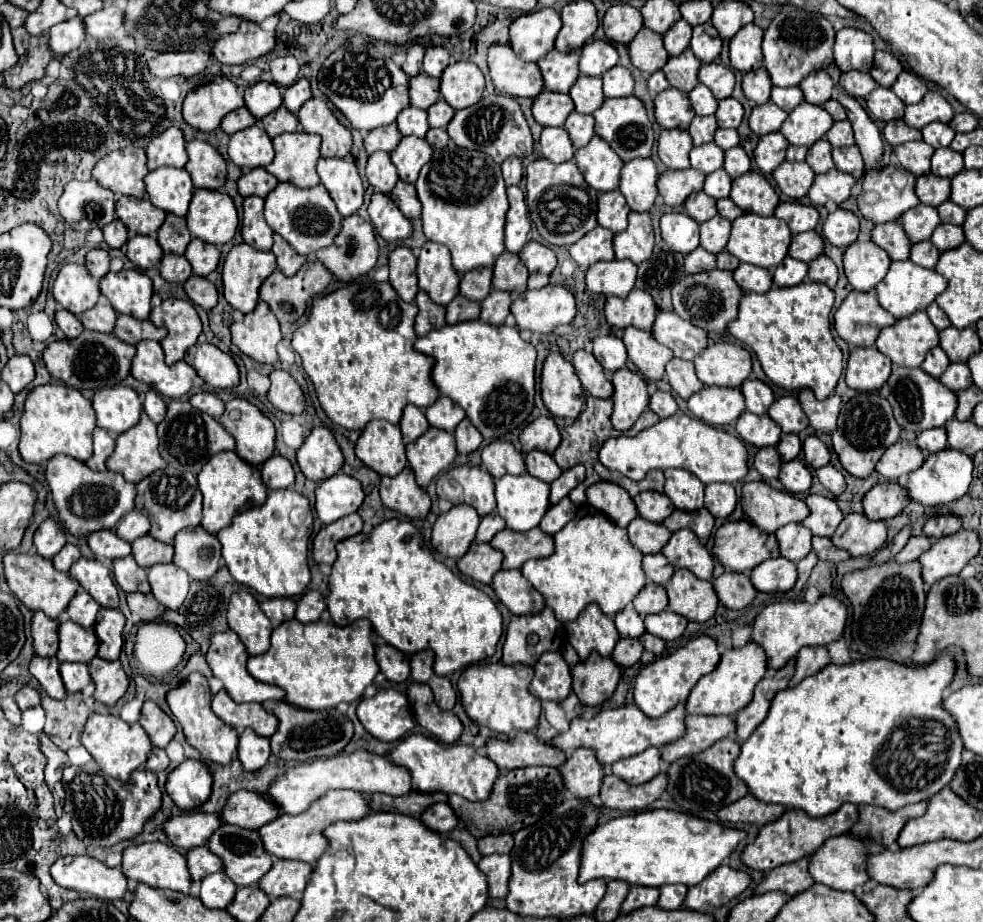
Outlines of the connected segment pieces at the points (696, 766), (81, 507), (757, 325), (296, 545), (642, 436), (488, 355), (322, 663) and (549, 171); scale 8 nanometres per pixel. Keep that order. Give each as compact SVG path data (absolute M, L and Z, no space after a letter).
M722 738L700 754L672 762L666 768L666 776L668 776L666 794L672 798L672 802L678 806L680 812L686 812L702 820L718 822L716 812L720 808L726 808L728 804L740 800L740 796L748 794L748 788L744 788L744 784L740 784L740 780L736 780L736 774L732 772L732 764L738 758L738 754L740 754L740 746L730 738Z
M58 454L52 460L48 460L46 480L52 490L52 498L60 514L60 520L72 536L88 536L96 530L114 528L118 520L134 508L136 498L134 484L126 482L120 474L110 470L106 472L90 470L82 460L76 460L72 456Z
M802 282L790 288L774 286L768 294L744 294L738 318L728 330L746 348L756 352L770 382L786 390L810 388L818 400L830 396L842 376L842 352L830 330L834 292L826 284Z
M288 488L288 490L270 492L268 500L260 508L240 512L238 516L234 516L232 524L220 530L216 536L222 544L222 558L236 582L246 584L254 588L258 594L264 594L268 598L292 598L302 594L310 582L308 540L312 536L312 530L314 530L314 516L308 498Z
M670 416L640 432L638 436L618 436L604 442L600 448L600 462L608 470L616 470L632 480L642 480L648 470L684 468L698 476L704 484L712 482L738 482L748 474L748 450L738 436L704 424L698 418Z
M480 320L448 324L420 336L414 348L436 358L432 372L438 390L464 408L466 416L484 438L498 438L518 428L534 408L536 348L524 342L518 328L490 326Z
M296 618L282 622L272 632L272 646L260 656L248 660L248 672L266 684L286 690L286 700L298 708L326 710L340 702L358 700L380 672L374 658L372 624L368 620L336 626L334 622L302 624Z
M534 160L526 170L526 200L530 220L536 224L540 236L554 246L572 246L586 232L598 226L596 200L598 192L584 182L578 166L570 162L552 164L550 160Z

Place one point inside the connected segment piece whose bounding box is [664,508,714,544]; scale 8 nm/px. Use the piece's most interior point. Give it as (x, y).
(701, 522)

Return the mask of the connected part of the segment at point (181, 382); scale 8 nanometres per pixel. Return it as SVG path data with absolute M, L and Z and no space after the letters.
M144 340L136 344L132 376L166 398L182 398L192 388L196 370L184 360L166 366L160 344L156 340Z

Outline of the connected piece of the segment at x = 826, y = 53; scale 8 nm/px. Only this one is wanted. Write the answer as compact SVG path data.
M782 10L772 20L764 34L762 52L764 52L764 68L772 76L774 86L798 86L810 72L828 68L832 64L832 46L834 46L834 28L832 24L818 12L804 10Z

